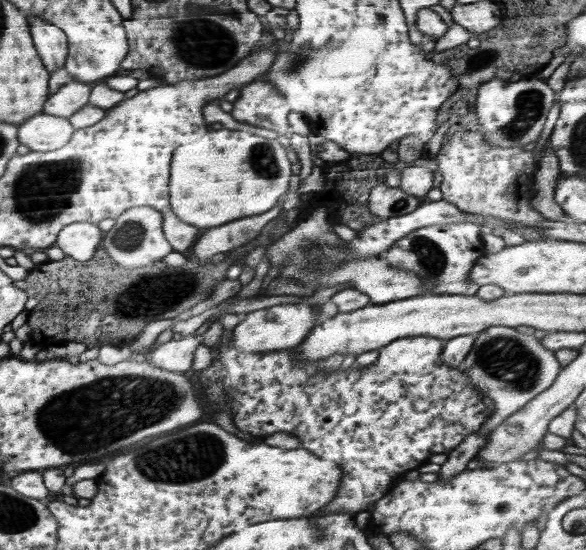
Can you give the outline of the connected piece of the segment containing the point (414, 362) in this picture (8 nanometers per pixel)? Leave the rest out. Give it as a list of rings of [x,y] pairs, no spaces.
[[[427,335],[393,340],[379,351],[375,362],[389,374],[424,372],[440,362],[442,339]]]

